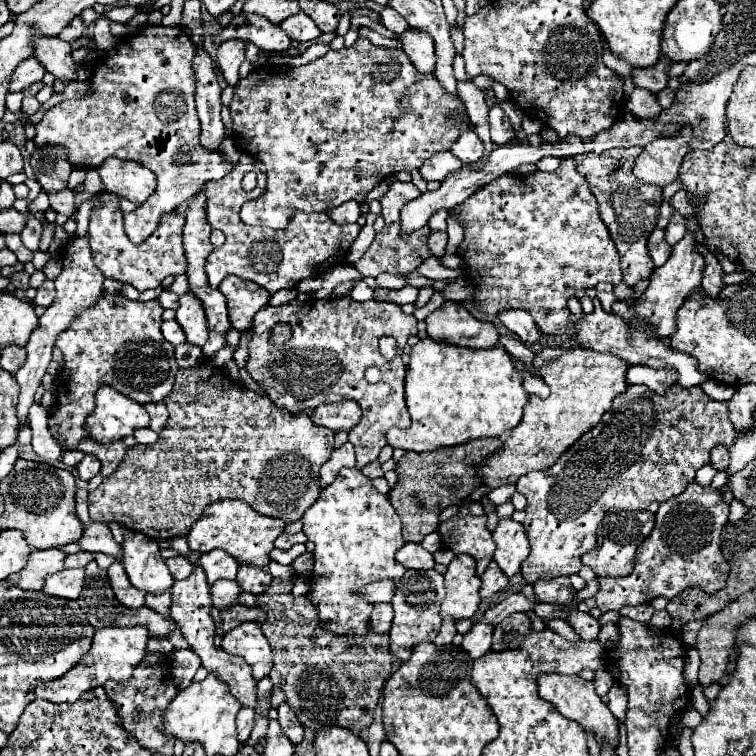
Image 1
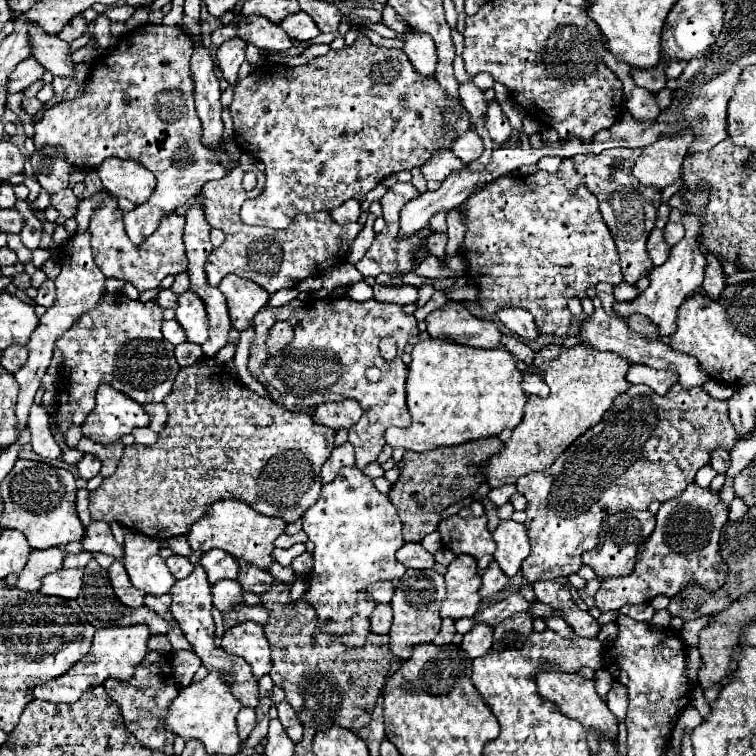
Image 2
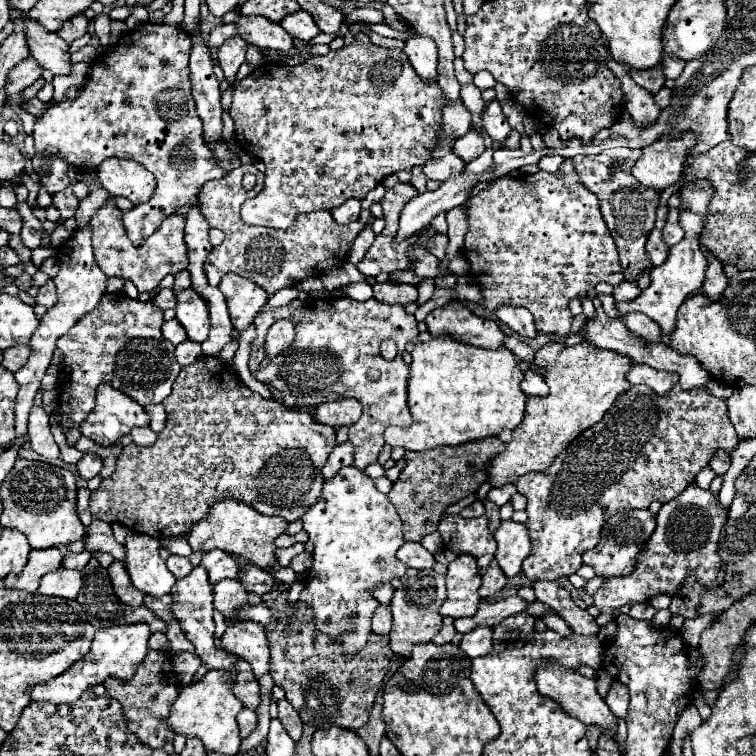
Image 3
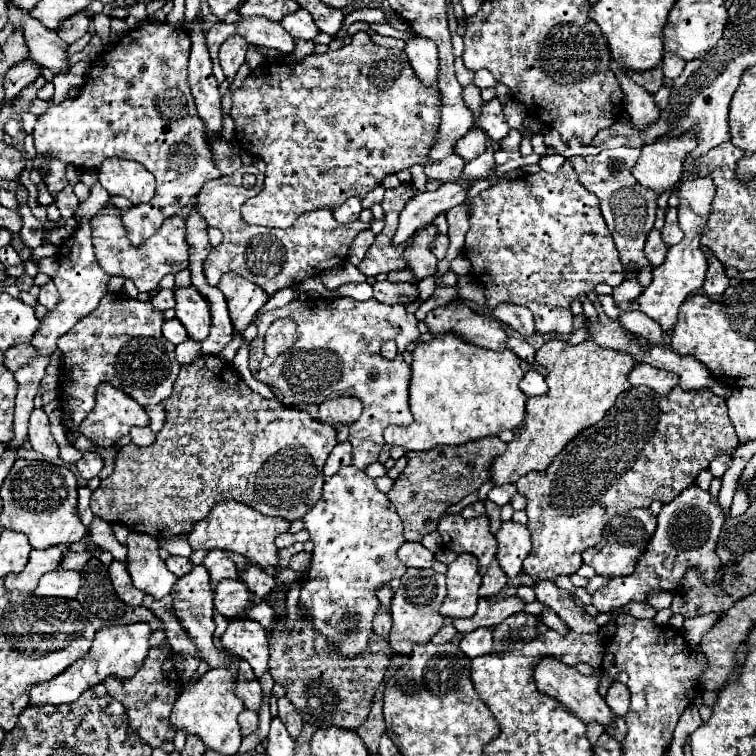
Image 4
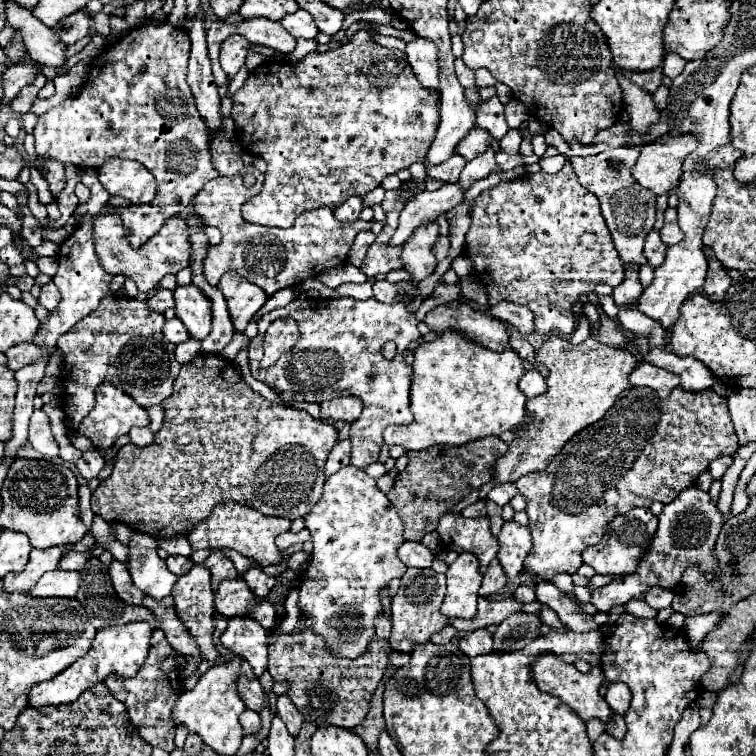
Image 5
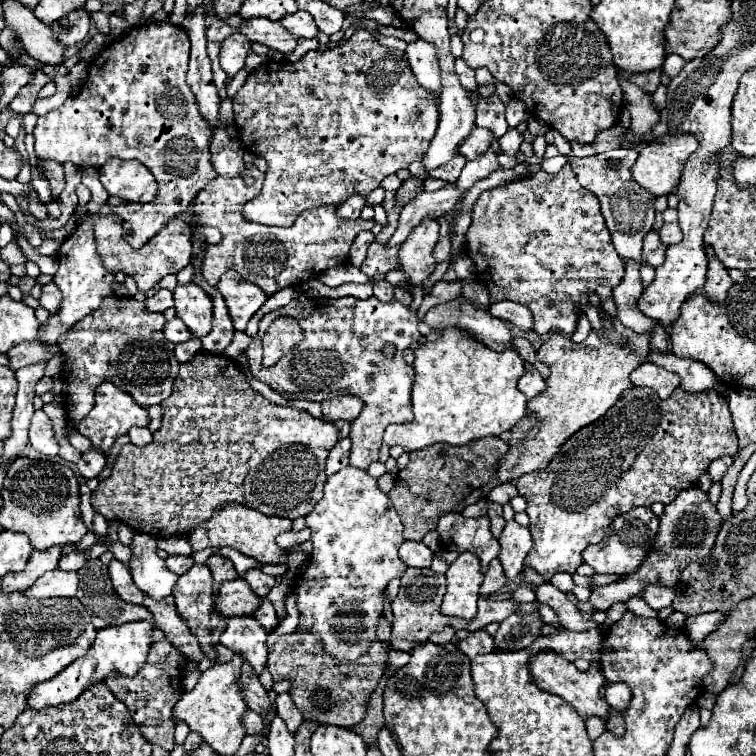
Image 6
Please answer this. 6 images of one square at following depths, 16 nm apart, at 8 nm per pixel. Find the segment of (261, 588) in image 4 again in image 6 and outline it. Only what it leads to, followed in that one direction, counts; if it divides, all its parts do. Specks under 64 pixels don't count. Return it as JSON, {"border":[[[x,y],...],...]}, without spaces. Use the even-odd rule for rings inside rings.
{"border":[[[260,568],[248,570],[248,572],[244,574],[244,580],[250,584],[252,592],[258,594],[258,596],[268,596],[268,592],[272,590],[272,586],[276,584],[276,578],[264,574]]]}

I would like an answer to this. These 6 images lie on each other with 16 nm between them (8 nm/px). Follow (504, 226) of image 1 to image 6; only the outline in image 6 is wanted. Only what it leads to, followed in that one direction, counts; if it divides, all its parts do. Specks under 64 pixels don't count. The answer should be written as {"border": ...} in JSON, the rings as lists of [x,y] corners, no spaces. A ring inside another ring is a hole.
{"border":[[[570,164],[556,174],[540,170],[482,192],[472,210],[472,224],[466,232],[466,242],[466,256],[470,256],[476,266],[476,278],[486,284],[490,304],[512,300],[528,306],[534,314],[534,332],[538,334],[576,332],[576,304],[588,298],[598,284],[616,288],[624,278],[624,262],[616,256],[610,232],[600,212],[600,202],[592,192],[580,186]]]}

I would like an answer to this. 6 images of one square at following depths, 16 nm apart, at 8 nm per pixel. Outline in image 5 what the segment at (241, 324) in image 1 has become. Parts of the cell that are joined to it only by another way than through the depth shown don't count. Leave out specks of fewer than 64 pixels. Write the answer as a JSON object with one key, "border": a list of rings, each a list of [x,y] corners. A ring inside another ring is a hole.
{"border":[[[226,272],[222,276],[222,280],[218,282],[218,290],[226,298],[232,324],[238,332],[246,330],[248,322],[254,318],[254,314],[268,300],[268,296],[262,288],[256,288],[256,284],[244,280],[236,272]]]}

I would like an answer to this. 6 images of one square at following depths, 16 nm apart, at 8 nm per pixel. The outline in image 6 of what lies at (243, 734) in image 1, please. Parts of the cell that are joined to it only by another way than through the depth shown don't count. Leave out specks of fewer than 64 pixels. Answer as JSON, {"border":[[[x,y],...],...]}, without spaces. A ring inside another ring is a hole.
{"border":[[[252,710],[244,712],[244,716],[242,716],[240,720],[242,720],[242,726],[246,728],[246,734],[260,734],[262,728],[264,728],[260,714],[256,714],[256,712],[252,712]]]}

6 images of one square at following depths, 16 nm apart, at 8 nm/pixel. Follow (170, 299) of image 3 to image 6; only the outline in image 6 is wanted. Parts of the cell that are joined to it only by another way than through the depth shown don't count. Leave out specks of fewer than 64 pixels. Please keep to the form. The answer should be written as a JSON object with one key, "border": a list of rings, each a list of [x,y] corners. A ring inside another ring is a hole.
{"border":[[[158,290],[154,296],[150,296],[146,300],[146,308],[150,312],[164,312],[164,310],[168,310],[172,306],[174,306],[174,298],[172,298],[170,290]]]}

